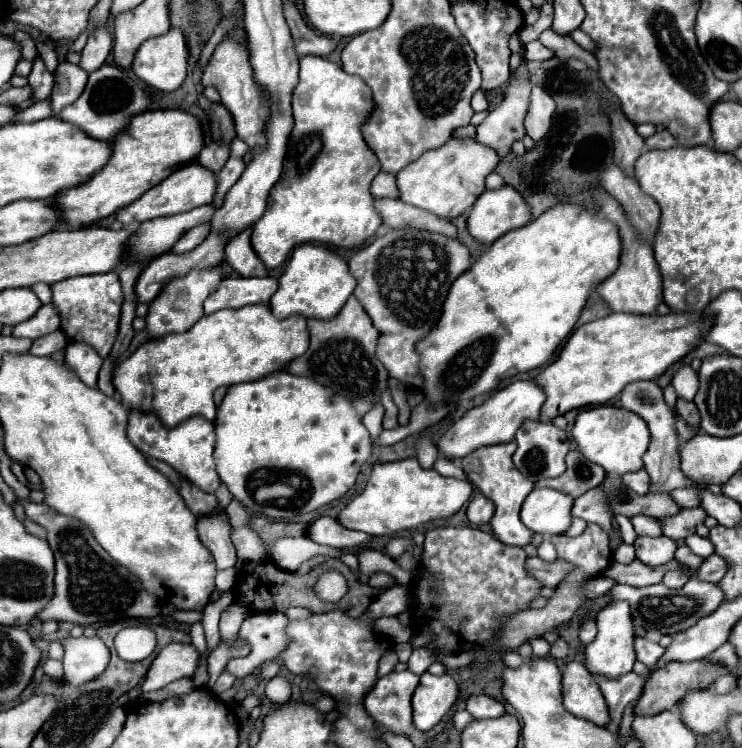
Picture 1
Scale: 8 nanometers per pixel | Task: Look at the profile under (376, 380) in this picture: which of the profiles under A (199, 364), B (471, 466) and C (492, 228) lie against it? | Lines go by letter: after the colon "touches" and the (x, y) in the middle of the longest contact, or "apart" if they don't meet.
A: touches (308, 344)
B: apart
C: apart

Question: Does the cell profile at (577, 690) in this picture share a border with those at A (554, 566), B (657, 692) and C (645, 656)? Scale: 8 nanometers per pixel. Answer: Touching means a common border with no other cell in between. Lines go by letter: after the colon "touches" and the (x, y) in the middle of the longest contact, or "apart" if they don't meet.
A: apart
B: apart
C: apart

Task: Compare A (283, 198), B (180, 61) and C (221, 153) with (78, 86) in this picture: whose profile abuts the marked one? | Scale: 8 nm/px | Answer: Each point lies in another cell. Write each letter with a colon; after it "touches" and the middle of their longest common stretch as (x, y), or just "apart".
A: apart
B: apart
C: apart

